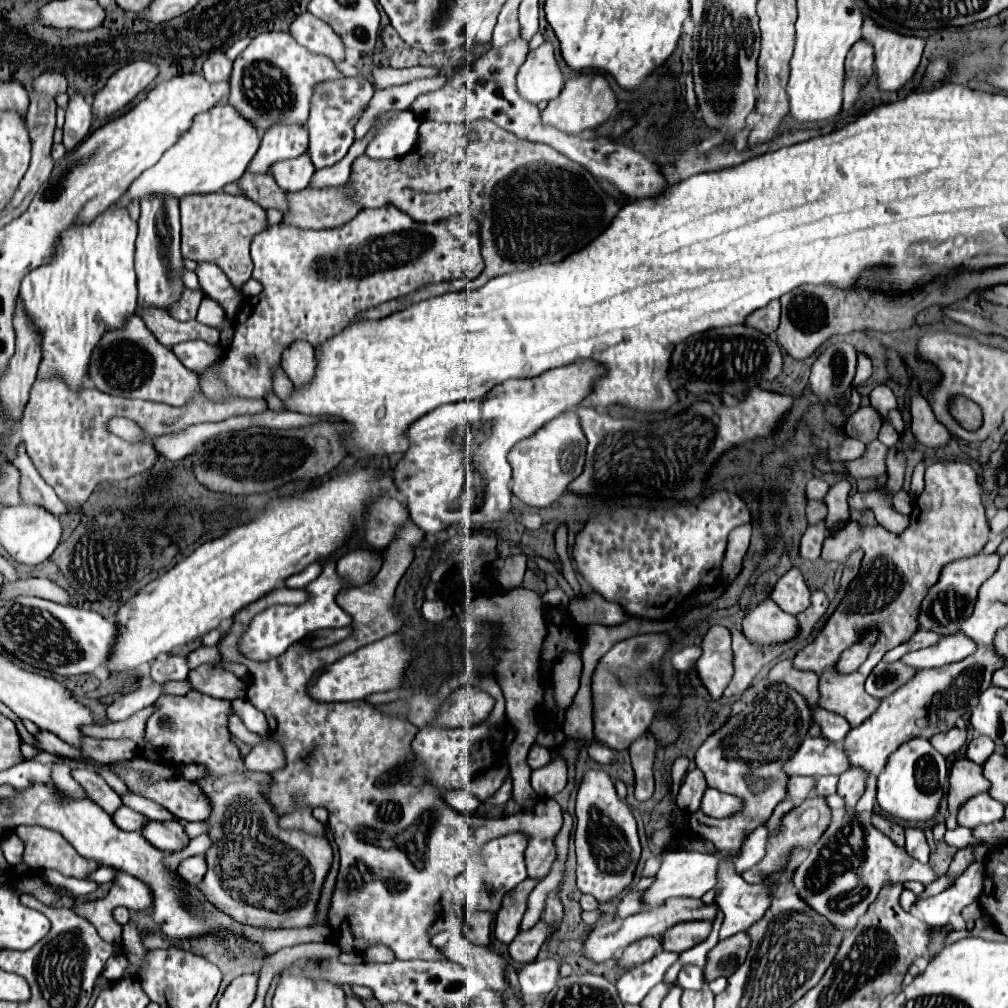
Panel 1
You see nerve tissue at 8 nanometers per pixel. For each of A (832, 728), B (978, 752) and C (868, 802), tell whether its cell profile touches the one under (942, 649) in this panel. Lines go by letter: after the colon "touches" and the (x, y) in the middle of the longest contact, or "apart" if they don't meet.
A: apart
B: apart
C: touches (948, 663)

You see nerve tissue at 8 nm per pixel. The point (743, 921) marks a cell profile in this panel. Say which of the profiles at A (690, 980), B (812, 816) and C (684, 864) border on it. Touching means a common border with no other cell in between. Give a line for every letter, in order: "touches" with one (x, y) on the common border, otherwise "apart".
A: apart
B: touches (749, 882)
C: touches (716, 870)

